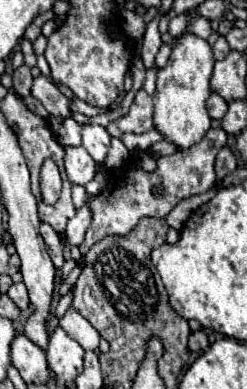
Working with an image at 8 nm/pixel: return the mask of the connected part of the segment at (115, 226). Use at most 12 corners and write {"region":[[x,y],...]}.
{"region":[[223,129],[87,195],[85,255],[215,185]]}

